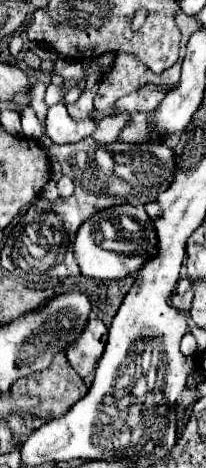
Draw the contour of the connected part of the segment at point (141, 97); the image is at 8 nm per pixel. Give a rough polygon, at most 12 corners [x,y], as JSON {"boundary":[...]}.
{"boundary":[[140,88],[124,96],[118,112],[152,112],[166,90]]}

